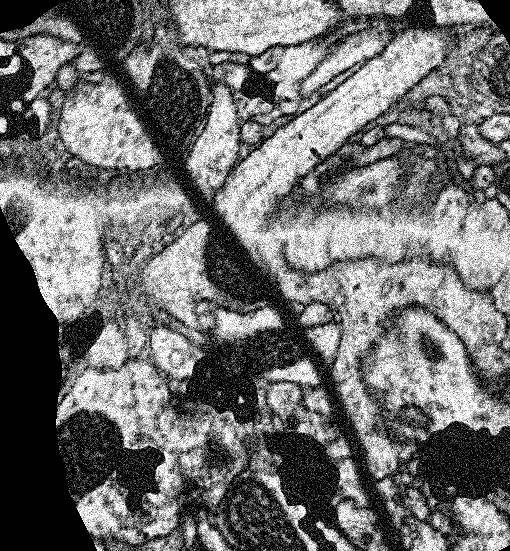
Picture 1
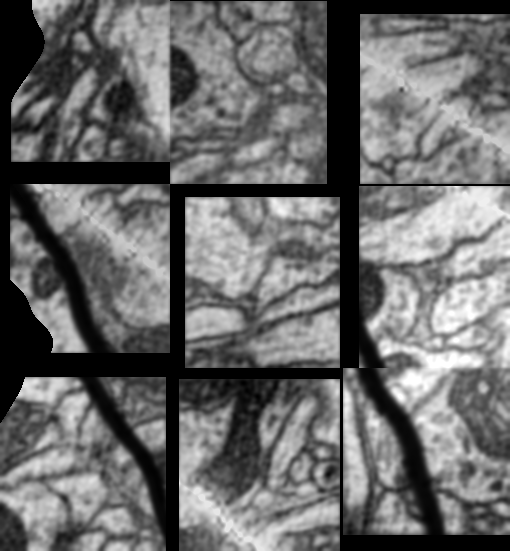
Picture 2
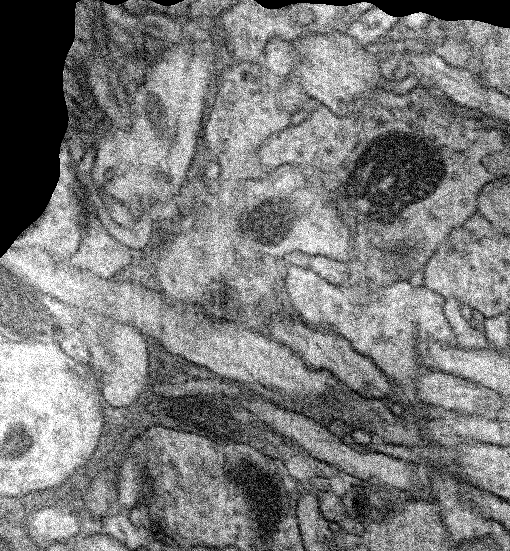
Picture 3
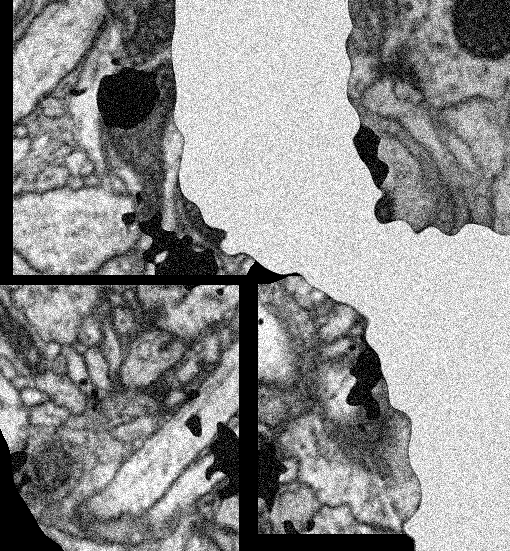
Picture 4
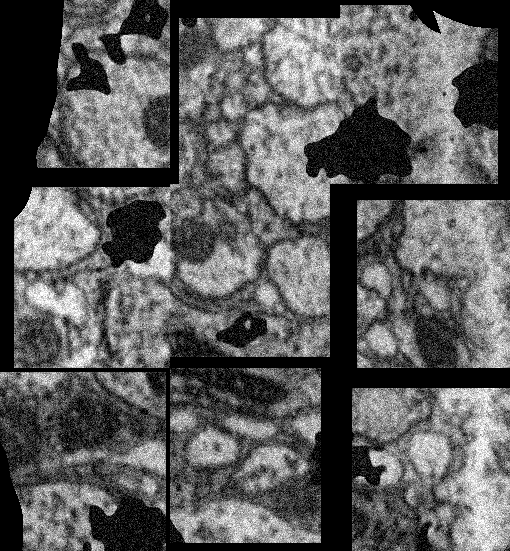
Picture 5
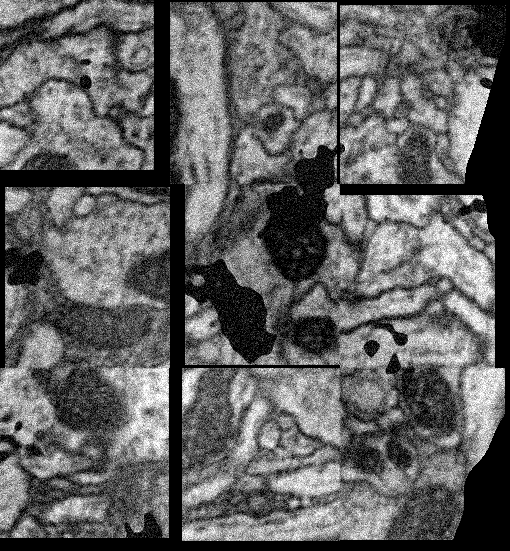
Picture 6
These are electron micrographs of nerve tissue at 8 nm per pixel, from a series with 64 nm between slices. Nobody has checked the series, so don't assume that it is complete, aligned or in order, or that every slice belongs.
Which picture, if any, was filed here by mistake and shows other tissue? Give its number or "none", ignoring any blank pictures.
5

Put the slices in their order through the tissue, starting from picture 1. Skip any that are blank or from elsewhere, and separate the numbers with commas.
1, 4, 6, 2, 3

